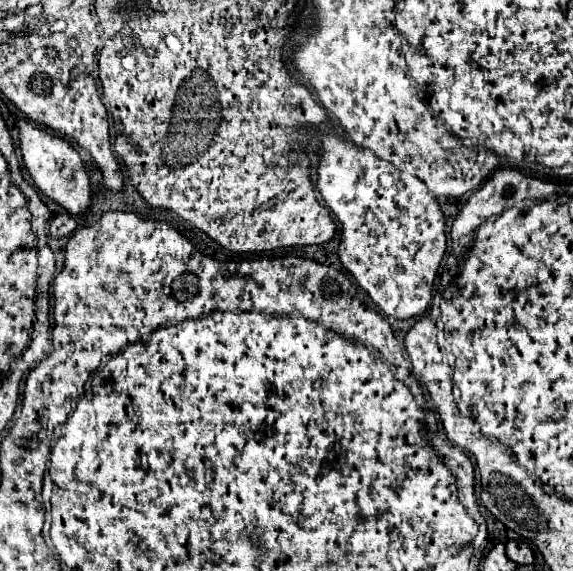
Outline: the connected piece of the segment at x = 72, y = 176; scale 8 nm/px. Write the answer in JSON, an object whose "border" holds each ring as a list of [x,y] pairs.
{"border":[[[18,121],[16,127],[20,131],[20,149],[24,155],[24,163],[36,187],[44,195],[54,199],[60,207],[64,207],[68,213],[72,215],[84,213],[90,207],[90,179],[88,173],[84,171],[84,165],[76,149],[64,137],[50,131],[46,133],[44,129],[34,127],[32,123]]]}

